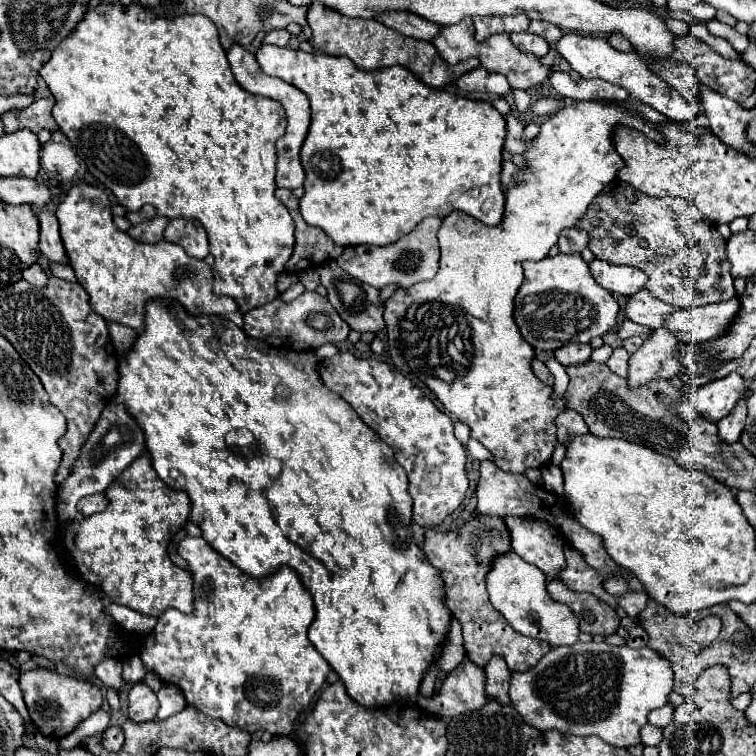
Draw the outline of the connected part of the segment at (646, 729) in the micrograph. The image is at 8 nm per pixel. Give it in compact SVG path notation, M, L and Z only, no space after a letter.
M645 724L643 728L641 728L641 742L645 744L645 746L657 746L659 742L661 742L661 728L657 728L657 726L653 726L653 724Z

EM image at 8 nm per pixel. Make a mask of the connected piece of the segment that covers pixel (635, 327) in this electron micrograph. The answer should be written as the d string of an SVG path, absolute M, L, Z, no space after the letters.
M625 320L621 326L619 326L619 330L617 330L617 334L619 334L619 338L633 338L633 336L641 336L641 334L647 334L647 332L651 332L647 326L641 326L641 324L637 324L637 322L629 322L629 320Z

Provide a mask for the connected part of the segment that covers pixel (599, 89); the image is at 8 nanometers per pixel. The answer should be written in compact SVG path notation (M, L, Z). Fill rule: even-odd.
M555 70L551 74L551 86L569 100L627 100L627 90L601 80L573 80L567 72Z

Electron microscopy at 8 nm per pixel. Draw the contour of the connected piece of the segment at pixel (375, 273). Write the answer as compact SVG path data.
M429 216L421 220L405 238L397 240L389 246L347 246L343 254L337 258L337 264L351 274L353 278L381 290L389 284L395 284L399 288L409 288L417 282L431 280L439 268L439 244L437 244L437 232L439 232L441 220L435 216Z

